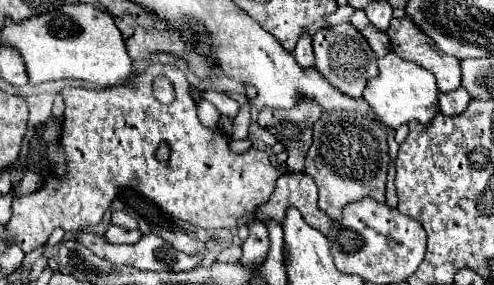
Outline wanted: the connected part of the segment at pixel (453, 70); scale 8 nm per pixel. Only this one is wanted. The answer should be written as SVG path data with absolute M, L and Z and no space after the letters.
M408 17L392 19L386 33L390 37L392 51L400 59L418 63L420 67L432 71L436 77L438 89L442 93L448 93L460 87L460 75L462 75L460 61L456 57L440 53L434 41L428 35L424 35Z

